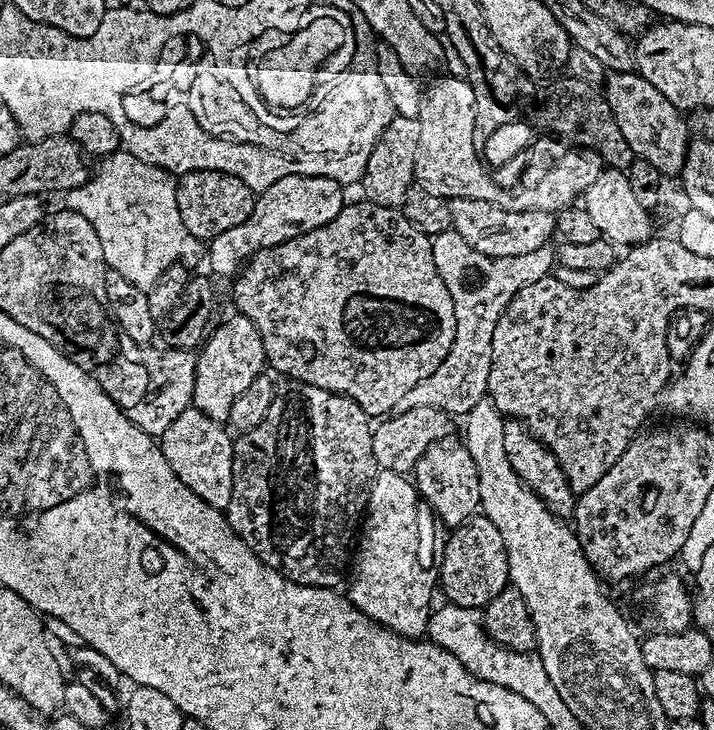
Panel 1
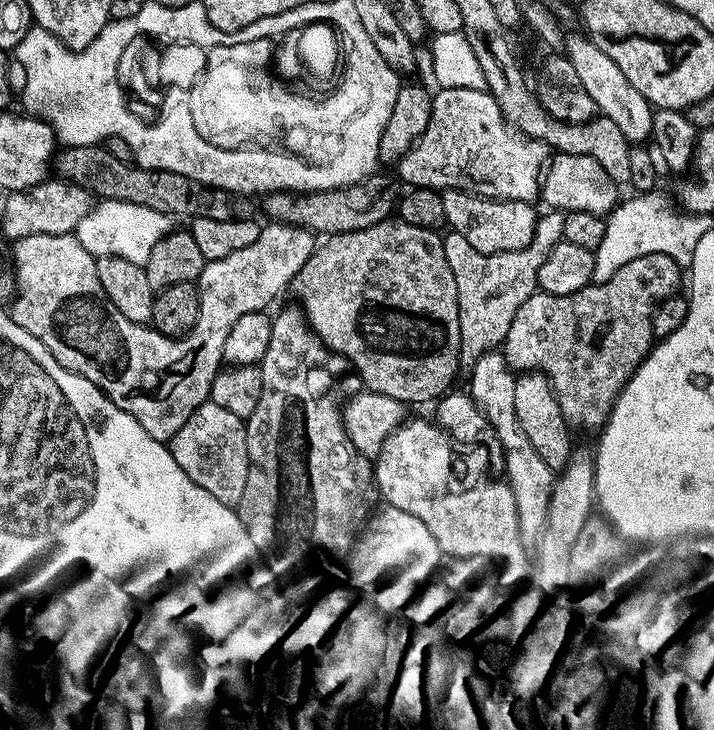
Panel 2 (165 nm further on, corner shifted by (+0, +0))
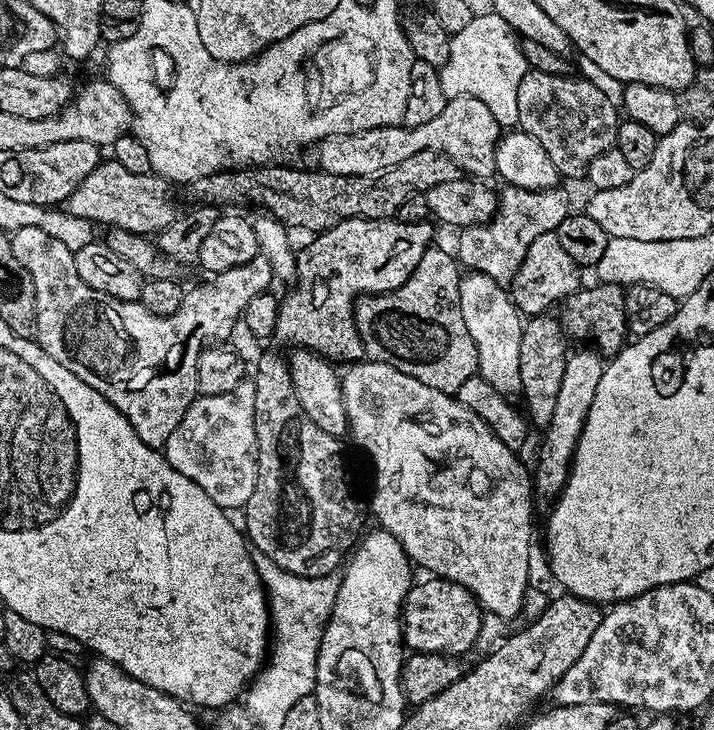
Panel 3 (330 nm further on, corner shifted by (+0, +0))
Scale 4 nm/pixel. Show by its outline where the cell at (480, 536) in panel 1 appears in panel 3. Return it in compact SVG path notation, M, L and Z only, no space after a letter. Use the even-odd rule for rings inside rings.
M424 578L421 582L413 583L412 589L408 592L407 599L404 600L404 610L402 613L402 623L404 626L404 643L413 653L435 652L443 653L449 657L459 657L460 652L468 652L471 648L477 647L477 640L480 636L480 625L482 621L482 609L480 601L473 596L470 590L466 590L460 584L455 584L449 580L439 578ZM455 596L461 596L464 604L452 604Z

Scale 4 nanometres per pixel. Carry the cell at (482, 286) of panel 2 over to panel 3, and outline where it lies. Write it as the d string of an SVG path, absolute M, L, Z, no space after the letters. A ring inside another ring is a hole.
M560 186L531 192L528 189L505 187L498 196L498 211L487 224L476 224L463 229L460 236L458 260L465 269L481 272L501 282L511 281L522 258L530 250L530 242L547 232L555 232L558 225L570 214L568 196Z

